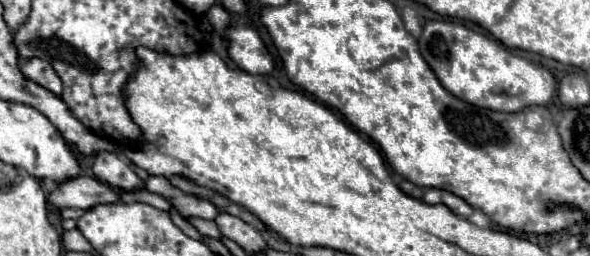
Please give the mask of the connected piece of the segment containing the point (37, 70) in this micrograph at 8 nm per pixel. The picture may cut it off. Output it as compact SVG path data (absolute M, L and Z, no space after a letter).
M32 58L30 62L20 62L18 66L20 66L20 72L22 72L22 76L26 80L44 86L46 90L50 90L56 96L62 96L62 82L54 74L54 68L48 62L42 62L38 58Z

